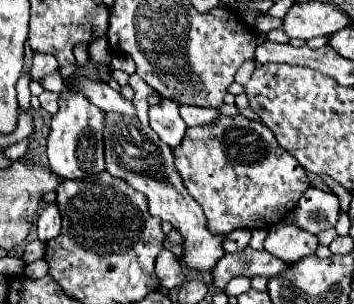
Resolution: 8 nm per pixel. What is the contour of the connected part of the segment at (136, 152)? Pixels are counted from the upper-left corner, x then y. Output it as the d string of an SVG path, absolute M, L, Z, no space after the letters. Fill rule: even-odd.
M105 114L105 166L111 176L127 180L135 190L141 190L149 202L149 214L157 214L161 220L169 220L173 228L183 236L181 262L195 272L211 272L219 258L225 256L225 236L215 236L207 230L207 218L201 206L187 194L179 172L175 170L175 156L171 146L159 142L159 136L141 126L137 118L123 114Z

